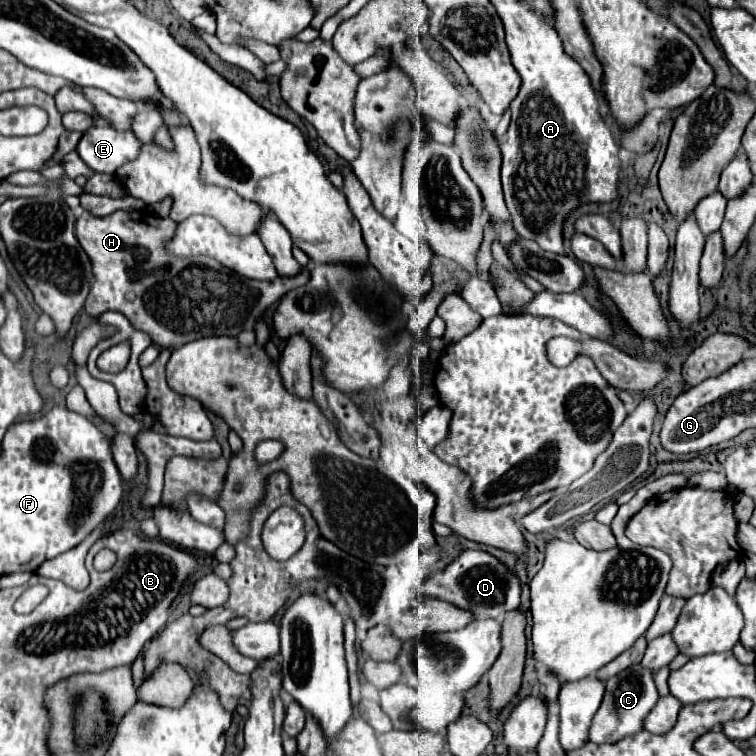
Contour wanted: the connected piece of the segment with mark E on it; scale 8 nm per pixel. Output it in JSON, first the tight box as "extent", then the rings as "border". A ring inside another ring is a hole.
{"extent":[78,127,140,175],"border":[[[90,127],[78,141],[82,161],[96,173],[114,175],[118,167],[134,161],[140,153],[140,139],[134,131],[116,131],[112,127]]]}

